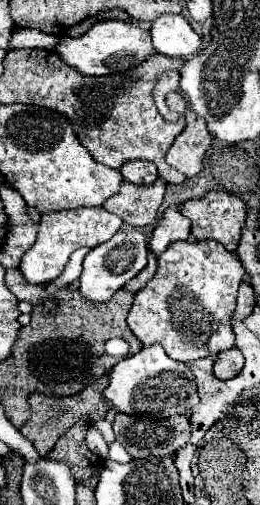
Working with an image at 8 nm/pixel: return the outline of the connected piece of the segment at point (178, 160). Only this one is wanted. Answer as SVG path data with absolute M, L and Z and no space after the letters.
M189 105L185 107L183 117L187 119L187 127L169 147L165 161L185 177L195 177L203 169L203 159L207 149L211 147L213 137L209 135L209 131L205 131L205 123L201 123L201 119L193 115L193 109Z

